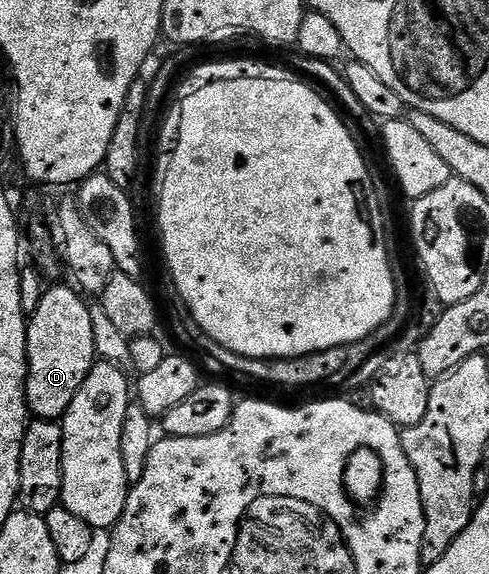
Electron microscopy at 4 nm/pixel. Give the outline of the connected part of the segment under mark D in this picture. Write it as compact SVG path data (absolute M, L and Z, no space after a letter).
M73 285L54 286L43 293L40 308L26 324L26 409L38 420L61 420L80 384L94 366L91 307Z

